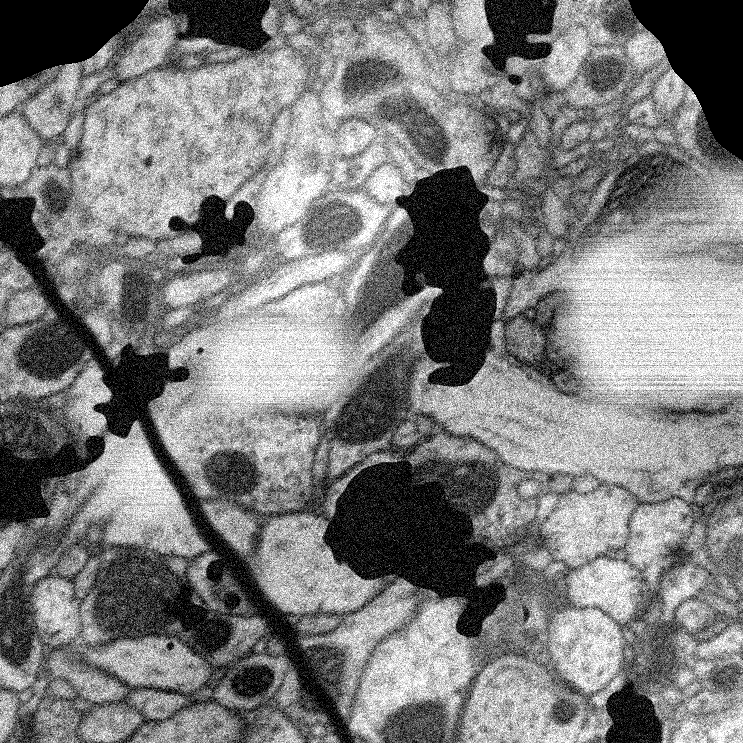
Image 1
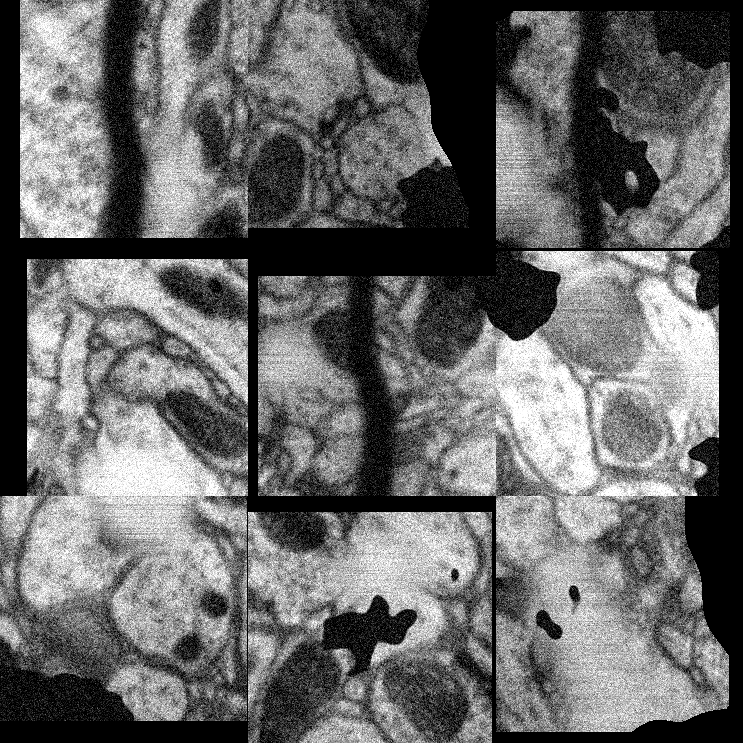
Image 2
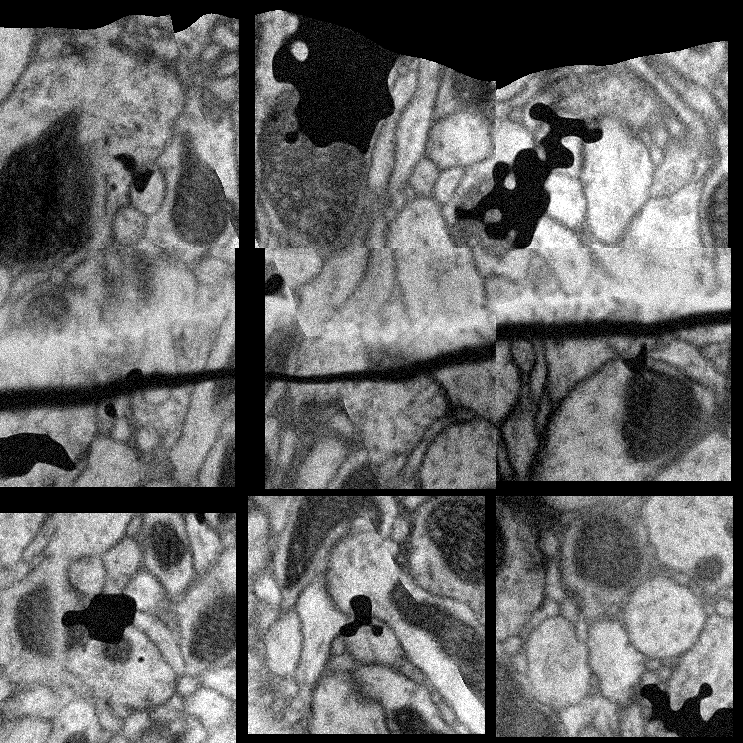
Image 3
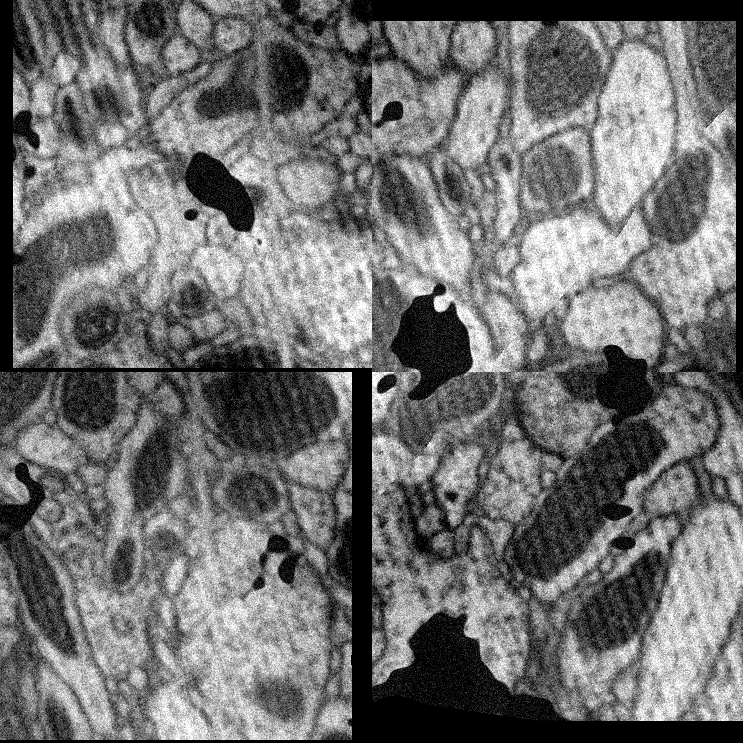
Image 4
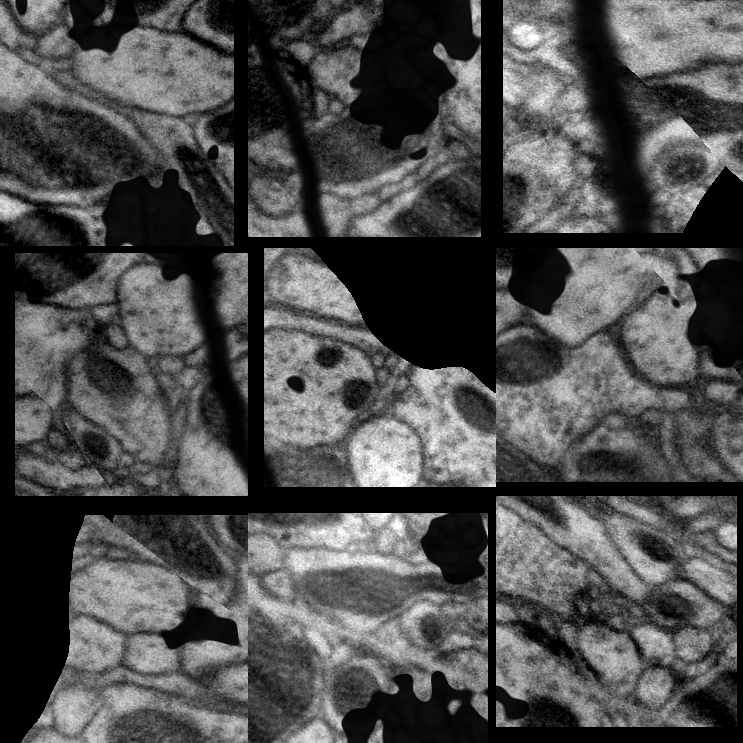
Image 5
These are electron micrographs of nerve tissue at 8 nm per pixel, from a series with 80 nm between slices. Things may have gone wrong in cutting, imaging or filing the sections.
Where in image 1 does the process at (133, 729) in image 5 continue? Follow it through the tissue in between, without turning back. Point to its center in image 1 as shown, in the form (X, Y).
(139, 593)

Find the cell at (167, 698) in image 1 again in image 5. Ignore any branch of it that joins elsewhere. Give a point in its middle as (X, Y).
(151, 654)

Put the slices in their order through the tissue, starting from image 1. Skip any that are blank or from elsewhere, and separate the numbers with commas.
1, 2, 3, 4, 5

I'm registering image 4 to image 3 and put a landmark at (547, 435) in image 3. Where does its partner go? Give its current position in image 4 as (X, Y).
(480, 343)

